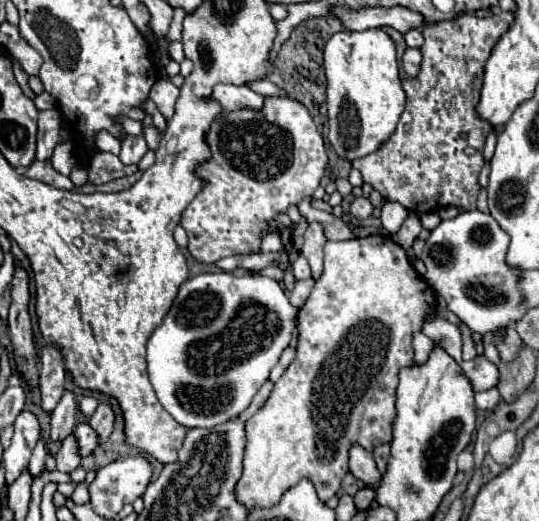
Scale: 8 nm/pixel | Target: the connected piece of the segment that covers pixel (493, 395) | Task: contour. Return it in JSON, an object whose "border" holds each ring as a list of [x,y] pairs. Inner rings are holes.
{"border":[[[489,389],[485,393],[475,393],[475,403],[479,409],[493,409],[501,401],[501,395],[497,389]]]}

